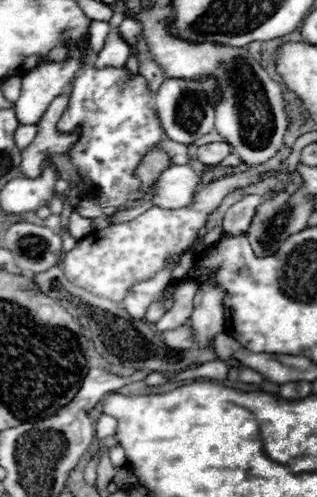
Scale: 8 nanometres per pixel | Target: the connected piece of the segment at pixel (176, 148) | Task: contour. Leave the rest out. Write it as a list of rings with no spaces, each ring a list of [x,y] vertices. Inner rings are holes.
[[[164,139],[164,141],[160,141],[158,149],[162,149],[164,153],[168,153],[170,161],[174,165],[186,165],[188,163],[188,147],[182,145],[182,143],[176,143],[172,139]]]

